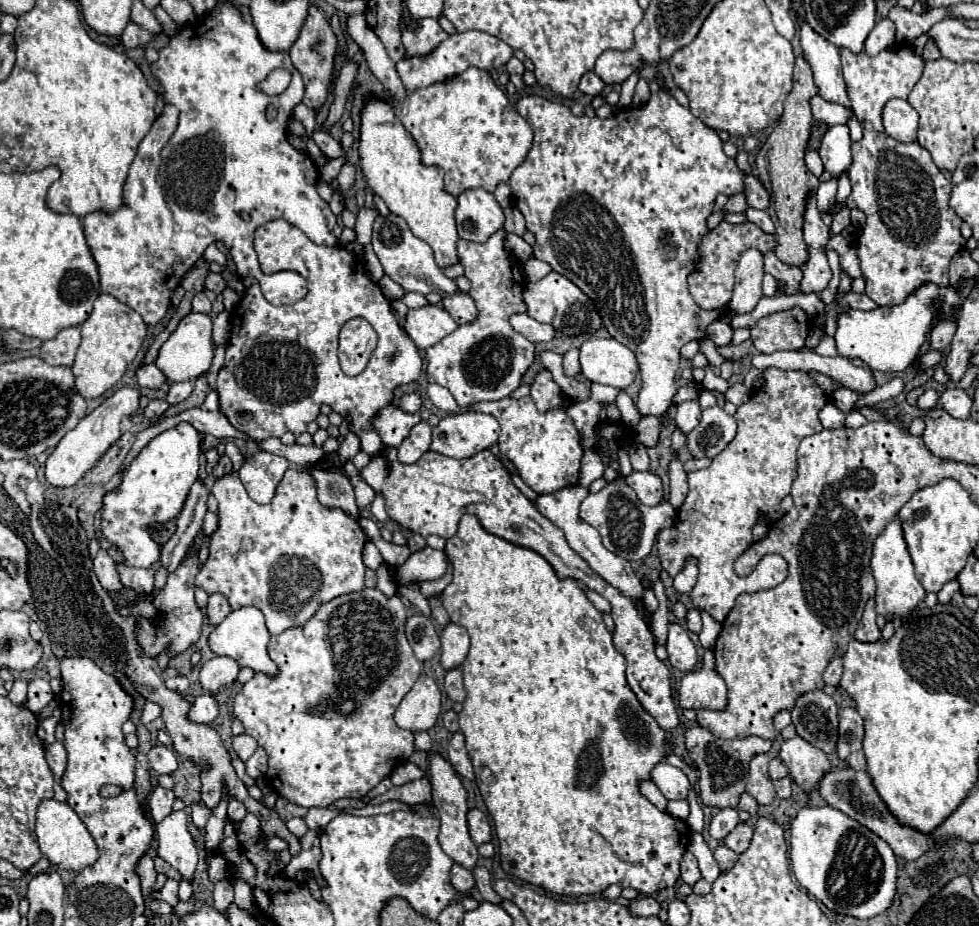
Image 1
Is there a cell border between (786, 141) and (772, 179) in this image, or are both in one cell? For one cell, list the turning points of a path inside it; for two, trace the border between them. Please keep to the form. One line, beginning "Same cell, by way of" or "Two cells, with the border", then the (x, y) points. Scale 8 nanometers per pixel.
Same cell, by way of (772, 160)

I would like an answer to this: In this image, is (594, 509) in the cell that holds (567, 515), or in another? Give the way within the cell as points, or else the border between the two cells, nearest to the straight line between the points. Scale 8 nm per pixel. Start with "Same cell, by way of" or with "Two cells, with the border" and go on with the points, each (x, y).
Two cells, with the border (590, 492), (581, 503), (579, 517), (599, 531), (605, 549), (631, 562)

